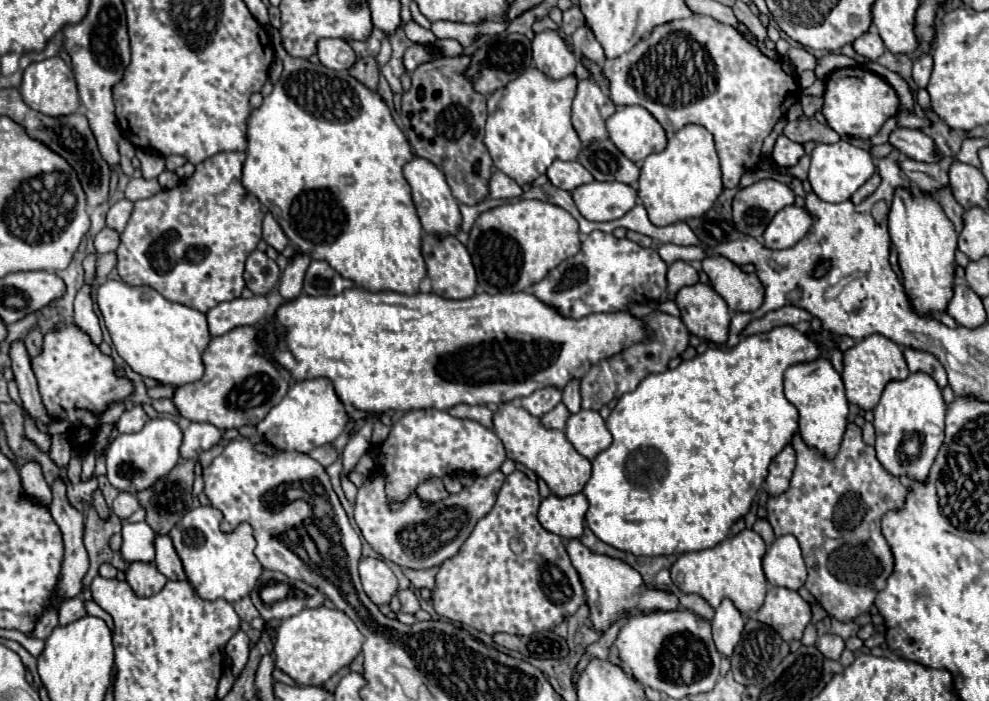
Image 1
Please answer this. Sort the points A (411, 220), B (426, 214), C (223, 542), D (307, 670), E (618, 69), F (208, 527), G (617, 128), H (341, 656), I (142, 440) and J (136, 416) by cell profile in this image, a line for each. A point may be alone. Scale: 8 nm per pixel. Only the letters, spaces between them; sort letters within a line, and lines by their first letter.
A
B
C F
D H
E
G
I
J

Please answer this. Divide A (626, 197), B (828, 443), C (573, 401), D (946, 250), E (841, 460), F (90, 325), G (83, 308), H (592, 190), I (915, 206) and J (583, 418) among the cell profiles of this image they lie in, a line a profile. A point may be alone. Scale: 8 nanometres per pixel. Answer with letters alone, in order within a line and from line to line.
A H
B
C
D I
E
F G
J

